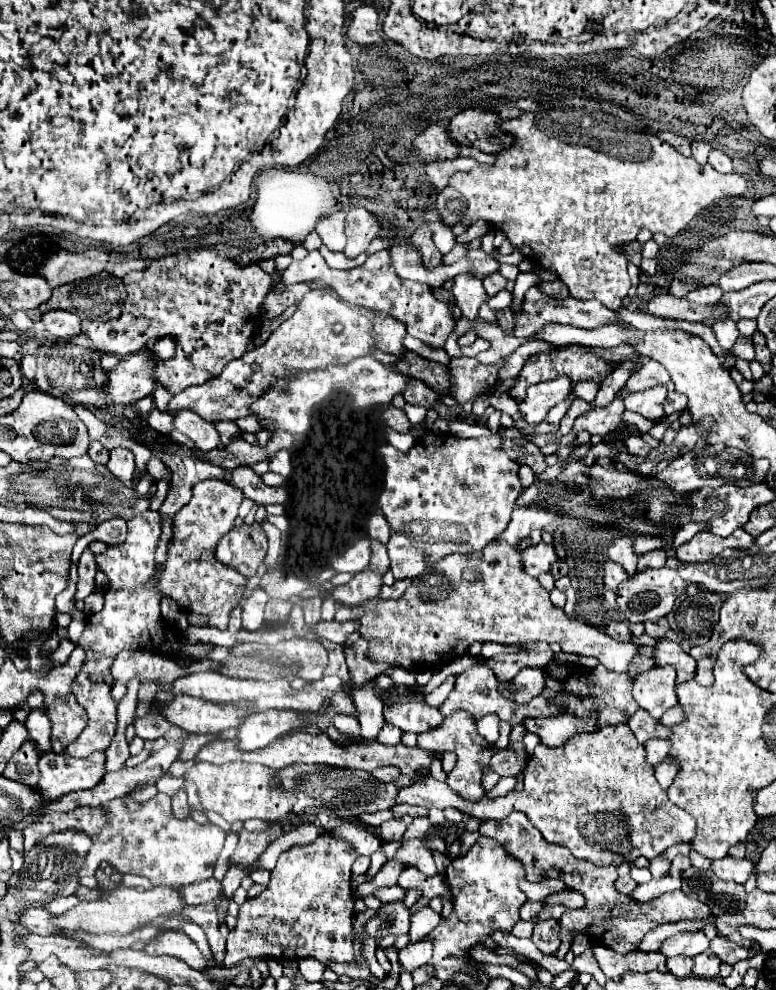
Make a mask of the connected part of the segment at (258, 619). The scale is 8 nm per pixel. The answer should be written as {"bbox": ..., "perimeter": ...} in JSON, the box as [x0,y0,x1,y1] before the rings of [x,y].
{"bbox":[243,591,269,629],"perimeter":[[[255,591],[243,605],[243,627],[245,629],[259,629],[263,627],[263,609],[265,609],[265,603],[269,601],[269,595],[265,591]]]}

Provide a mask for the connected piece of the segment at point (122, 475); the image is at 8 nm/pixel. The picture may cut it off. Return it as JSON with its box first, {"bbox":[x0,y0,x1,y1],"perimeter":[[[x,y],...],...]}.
{"bbox":[107,447,135,487],"perimeter":[[[117,447],[117,449],[111,449],[109,451],[111,459],[107,463],[107,469],[119,477],[125,485],[131,487],[131,477],[133,477],[133,469],[135,469],[135,459],[133,459],[133,453],[125,447]]]}

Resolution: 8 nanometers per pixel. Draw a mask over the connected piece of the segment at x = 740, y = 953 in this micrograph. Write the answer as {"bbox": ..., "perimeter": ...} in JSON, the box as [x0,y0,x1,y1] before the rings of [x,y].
{"bbox":[711,935,759,965],"perimeter":[[[717,935],[717,937],[711,941],[711,951],[713,951],[723,963],[733,965],[733,963],[737,963],[737,961],[741,961],[741,959],[747,959],[749,953],[751,953],[757,945],[759,945],[757,941],[751,941],[749,947],[743,947],[743,945],[735,943],[735,941],[727,939],[727,937],[719,937],[719,935]]]}

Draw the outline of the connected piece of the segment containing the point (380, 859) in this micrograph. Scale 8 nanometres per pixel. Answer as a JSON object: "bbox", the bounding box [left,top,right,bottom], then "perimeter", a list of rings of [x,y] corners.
{"bbox":[367,849,387,879],"perimeter":[[[379,849],[379,851],[375,851],[373,857],[371,857],[371,867],[369,867],[369,871],[367,871],[367,879],[371,879],[371,877],[383,867],[383,863],[387,863],[387,855],[383,853],[383,849]]]}

